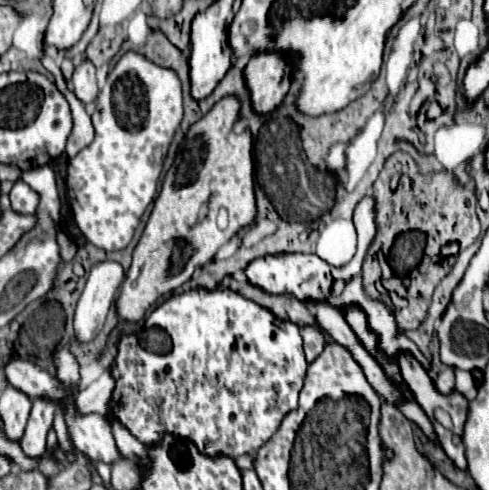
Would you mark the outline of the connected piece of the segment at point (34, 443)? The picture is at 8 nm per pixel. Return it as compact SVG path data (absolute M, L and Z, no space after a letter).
M36 398L34 400L26 432L20 440L22 450L28 456L40 458L46 452L46 434L52 428L54 412L56 412L54 406L50 406L50 402L46 402L46 398Z

